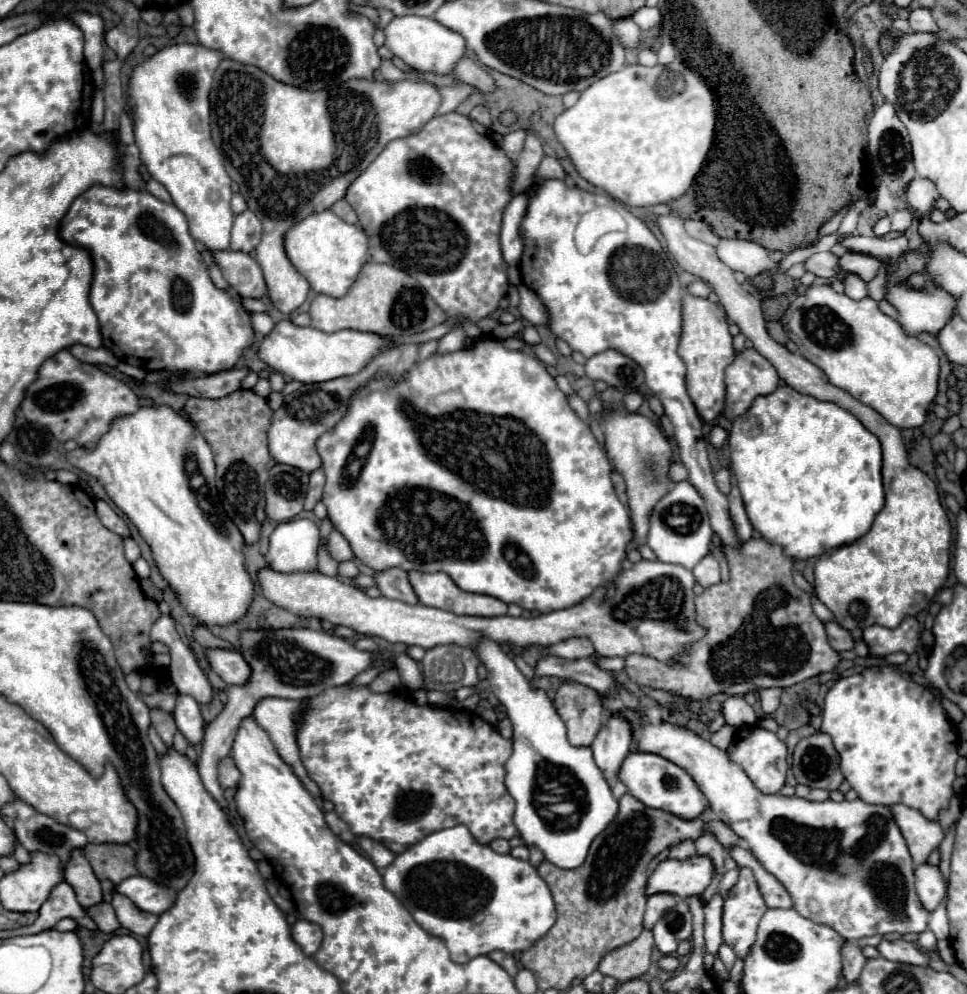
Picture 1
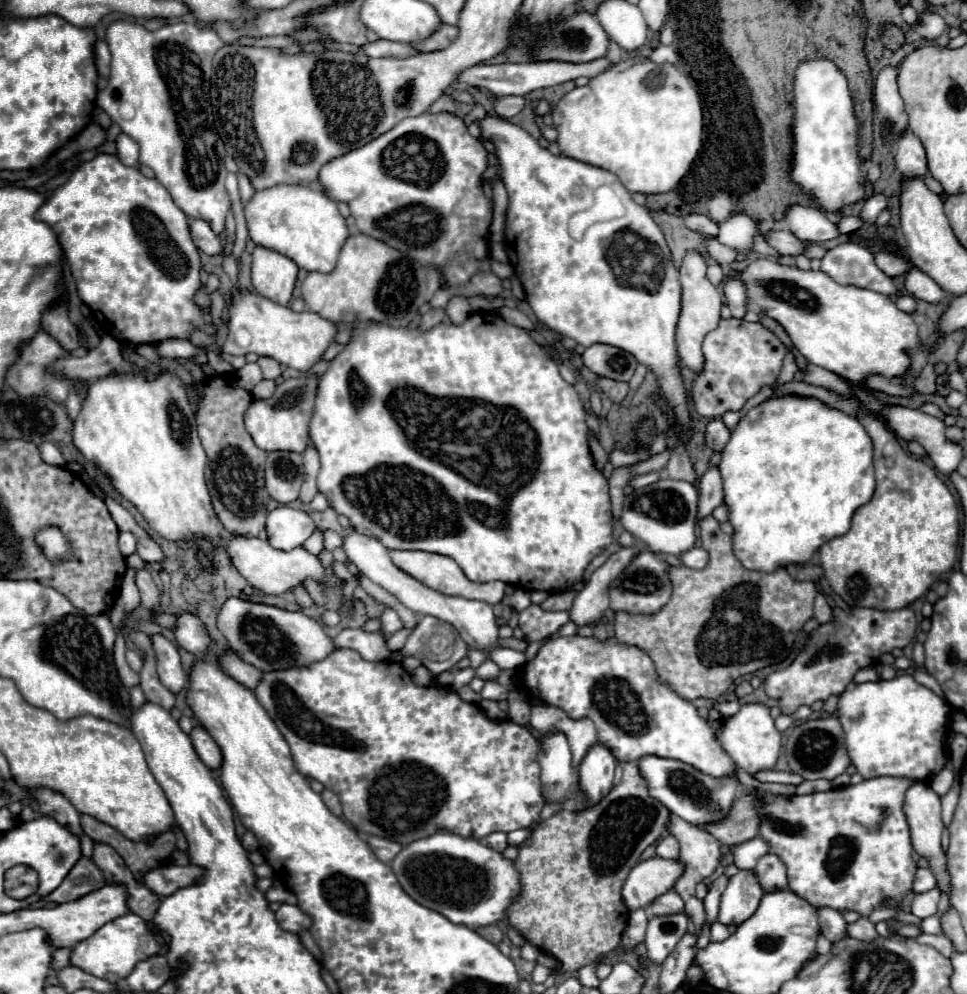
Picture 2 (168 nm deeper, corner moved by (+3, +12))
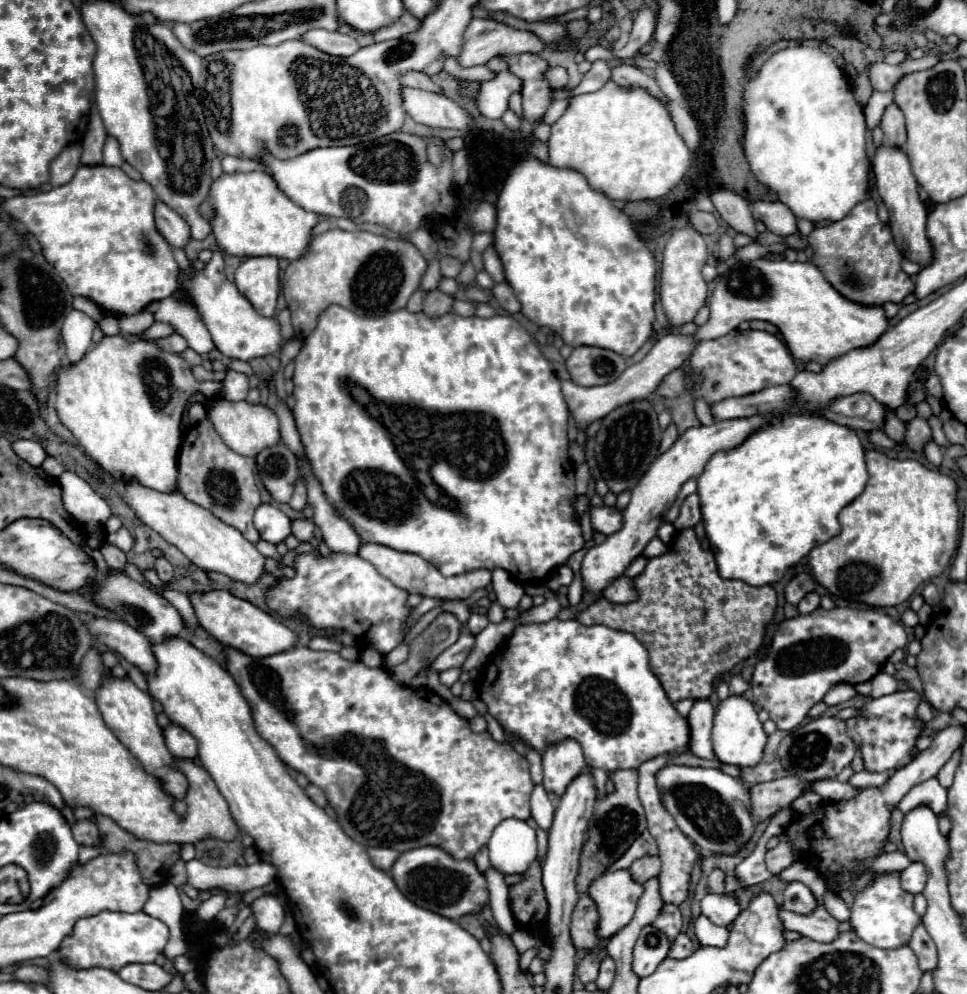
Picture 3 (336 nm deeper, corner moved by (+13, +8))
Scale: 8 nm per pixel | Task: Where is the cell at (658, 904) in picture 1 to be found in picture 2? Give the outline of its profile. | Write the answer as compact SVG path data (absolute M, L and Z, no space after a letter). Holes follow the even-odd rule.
M668 891L650 903L652 915L672 915L672 913L678 913L682 909L684 909L684 901L674 891Z

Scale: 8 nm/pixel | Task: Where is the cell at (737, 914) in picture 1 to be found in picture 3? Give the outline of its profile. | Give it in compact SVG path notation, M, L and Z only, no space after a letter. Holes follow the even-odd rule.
M708 893L702 899L702 915L706 915L714 925L730 925L740 913L734 895L714 895Z

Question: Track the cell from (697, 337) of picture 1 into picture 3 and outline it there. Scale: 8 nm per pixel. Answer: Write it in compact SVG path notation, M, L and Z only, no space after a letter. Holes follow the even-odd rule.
M684 215L684 225L680 225L668 239L662 255L662 269L660 269L660 301L666 311L666 317L672 327L680 327L690 323L696 311L706 303L706 281L702 279L702 267L706 263L708 251L704 237L694 229L690 223L690 215Z

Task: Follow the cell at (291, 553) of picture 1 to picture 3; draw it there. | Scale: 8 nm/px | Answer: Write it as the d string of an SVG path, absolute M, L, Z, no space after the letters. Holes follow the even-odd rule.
M262 503L256 513L254 513L254 527L258 529L260 537L272 545L284 541L292 531L290 531L290 519L276 509L274 505Z

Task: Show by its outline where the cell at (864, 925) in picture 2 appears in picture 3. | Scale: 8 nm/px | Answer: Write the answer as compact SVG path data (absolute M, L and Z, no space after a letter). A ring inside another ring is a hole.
M816 905L816 909L808 915L792 913L784 907L780 907L780 921L784 929L796 931L804 937L810 937L814 941L832 941L838 935L838 921L824 909L824 905Z

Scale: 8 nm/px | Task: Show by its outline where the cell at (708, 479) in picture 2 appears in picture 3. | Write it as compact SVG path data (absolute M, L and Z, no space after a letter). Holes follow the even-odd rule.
M692 493L684 499L682 507L680 507L680 515L678 519L674 521L674 527L680 531L680 529L686 529L686 527L694 527L698 521L702 519L700 515L700 503L698 503L698 495Z

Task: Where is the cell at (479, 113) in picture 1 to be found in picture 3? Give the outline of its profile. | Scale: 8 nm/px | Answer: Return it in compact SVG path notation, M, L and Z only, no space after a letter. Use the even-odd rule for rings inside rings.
M408 71L408 73L402 73L400 75L400 81L408 87L416 87L416 89L424 89L424 91L436 91L440 93L440 87L434 85L430 81L430 77L426 73L420 73L420 71Z

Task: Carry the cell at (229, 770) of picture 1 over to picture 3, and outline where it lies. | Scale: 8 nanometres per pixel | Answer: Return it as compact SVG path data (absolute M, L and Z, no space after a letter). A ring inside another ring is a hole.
M170 723L168 727L162 729L162 733L164 733L164 743L166 743L168 751L170 751L174 757L194 759L194 757L198 755L194 737L192 737L188 731L184 731L180 725Z

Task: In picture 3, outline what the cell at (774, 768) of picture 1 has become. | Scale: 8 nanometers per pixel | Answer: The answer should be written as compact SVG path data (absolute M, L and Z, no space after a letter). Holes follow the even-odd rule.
M730 695L718 703L714 713L712 743L714 743L714 753L722 763L730 763L736 767L750 767L762 759L766 733L762 729L762 723L758 721L754 705L748 699L744 699L742 695Z

